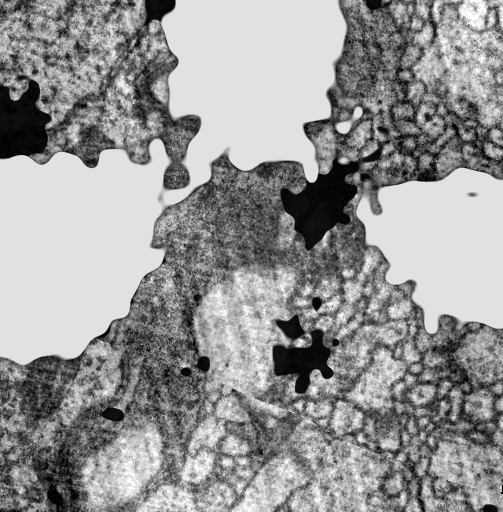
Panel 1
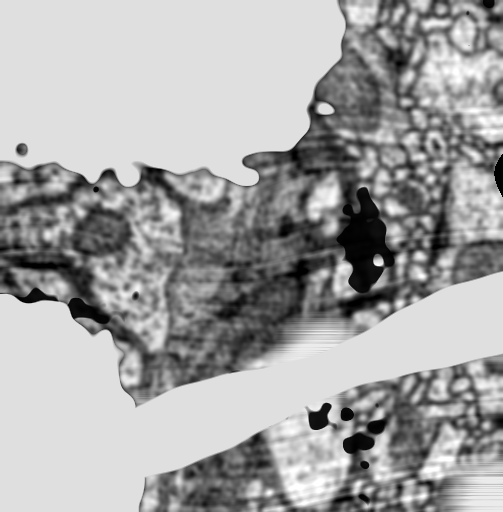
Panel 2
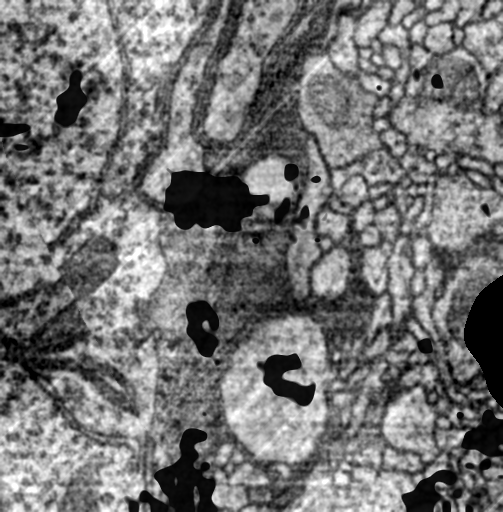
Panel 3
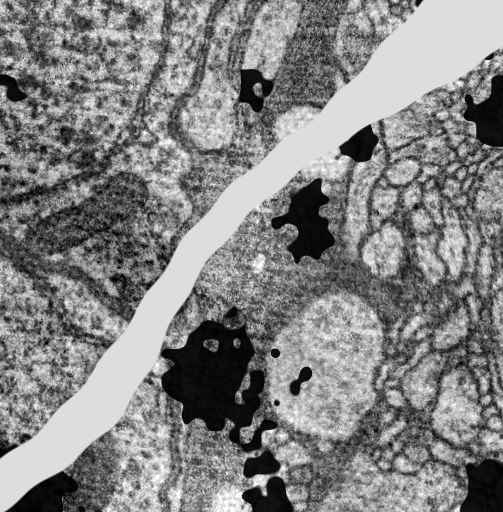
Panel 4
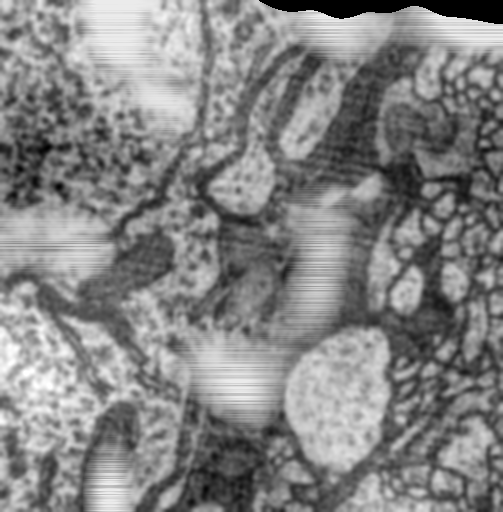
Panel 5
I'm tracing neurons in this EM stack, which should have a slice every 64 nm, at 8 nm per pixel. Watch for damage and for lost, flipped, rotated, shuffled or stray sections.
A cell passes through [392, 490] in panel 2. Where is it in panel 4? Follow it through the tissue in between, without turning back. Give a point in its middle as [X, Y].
[420, 454]

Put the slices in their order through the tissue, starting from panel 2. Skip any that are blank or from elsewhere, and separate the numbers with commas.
2, 1, 5, 3, 4

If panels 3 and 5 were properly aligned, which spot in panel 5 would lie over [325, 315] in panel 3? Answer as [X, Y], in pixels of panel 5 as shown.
[397, 323]

